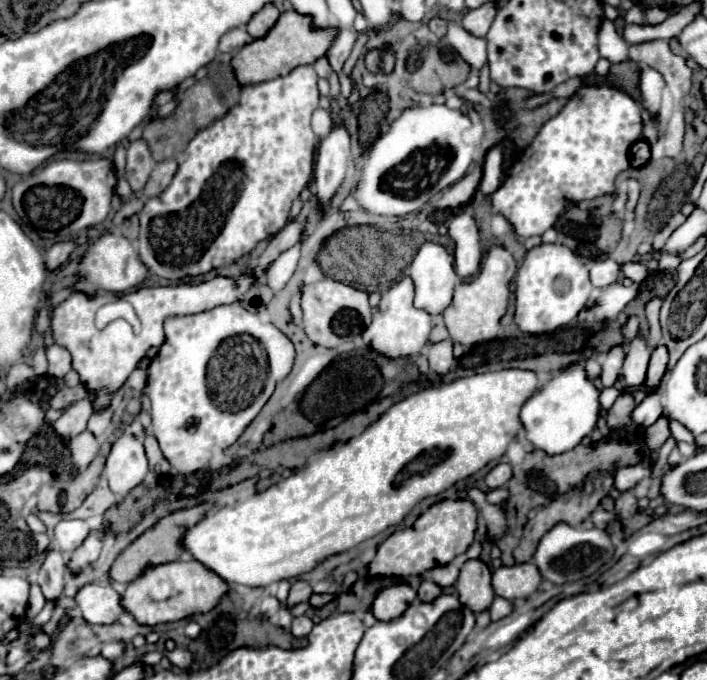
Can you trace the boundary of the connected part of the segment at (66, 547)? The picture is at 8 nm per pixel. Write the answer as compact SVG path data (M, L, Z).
M62 519L54 529L54 541L62 553L72 553L90 533L86 521L80 519Z

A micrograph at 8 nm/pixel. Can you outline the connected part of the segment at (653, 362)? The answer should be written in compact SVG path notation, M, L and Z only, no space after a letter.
M658 345L650 357L650 367L648 367L648 375L646 375L648 389L654 389L656 383L662 379L664 371L666 371L666 363L668 363L668 349L664 345Z

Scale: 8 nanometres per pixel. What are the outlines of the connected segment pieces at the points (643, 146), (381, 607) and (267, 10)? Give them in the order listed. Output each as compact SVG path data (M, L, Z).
M636 141L630 149L630 163L634 167L642 167L650 159L650 147L644 141Z
M394 583L382 587L372 603L372 613L378 621L390 621L400 617L406 607L416 599L416 589L410 583Z
M266 3L266 5L250 19L250 23L246 25L246 31L248 31L254 39L264 37L264 35L276 25L278 17L280 17L278 7L276 7L274 3Z

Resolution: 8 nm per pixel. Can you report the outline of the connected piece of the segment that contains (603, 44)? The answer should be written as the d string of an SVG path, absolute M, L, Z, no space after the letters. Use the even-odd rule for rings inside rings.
M607 18L602 22L598 34L598 47L600 57L618 60L627 60L628 47L621 35L617 32L614 23Z

